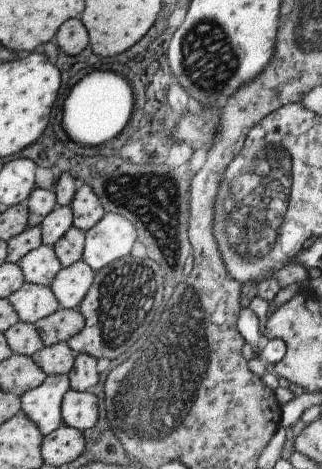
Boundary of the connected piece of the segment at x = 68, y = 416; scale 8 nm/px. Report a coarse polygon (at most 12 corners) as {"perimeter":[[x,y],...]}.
{"perimeter":[[66,390],[61,420],[85,431],[96,424],[101,400]]}

